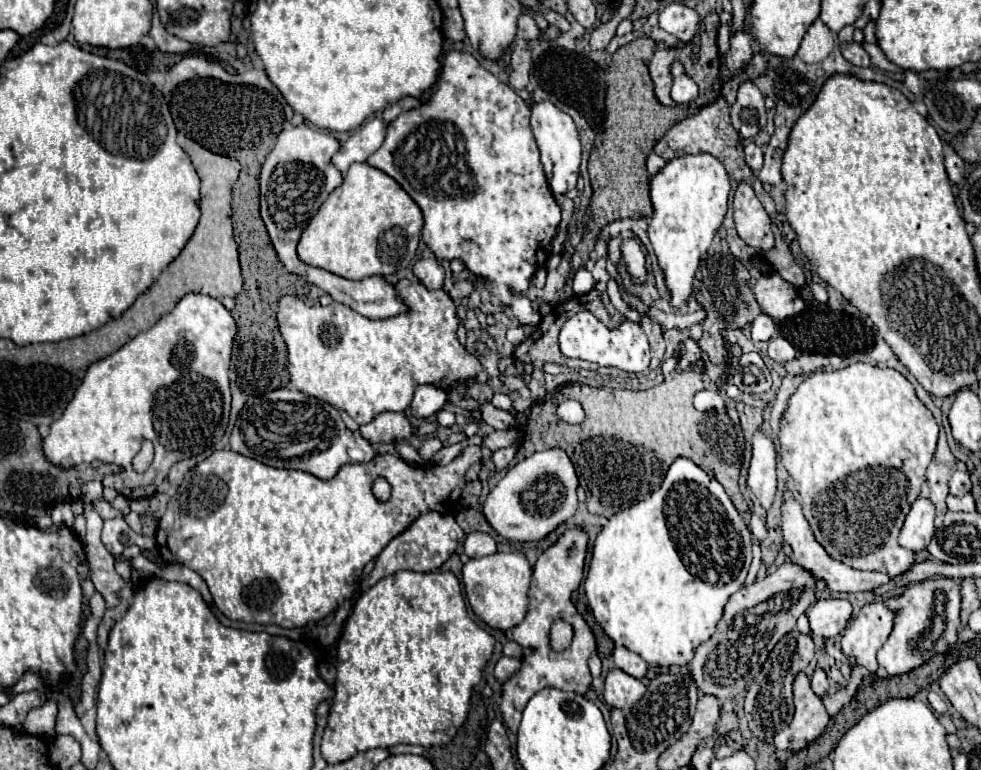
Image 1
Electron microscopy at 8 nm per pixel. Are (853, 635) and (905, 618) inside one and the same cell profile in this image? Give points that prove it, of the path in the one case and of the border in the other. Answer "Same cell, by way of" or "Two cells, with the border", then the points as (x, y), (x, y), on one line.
Two cells, with the border (877, 668), (878, 650), (890, 637), (896, 619), (896, 611), (888, 608), (888, 595)

